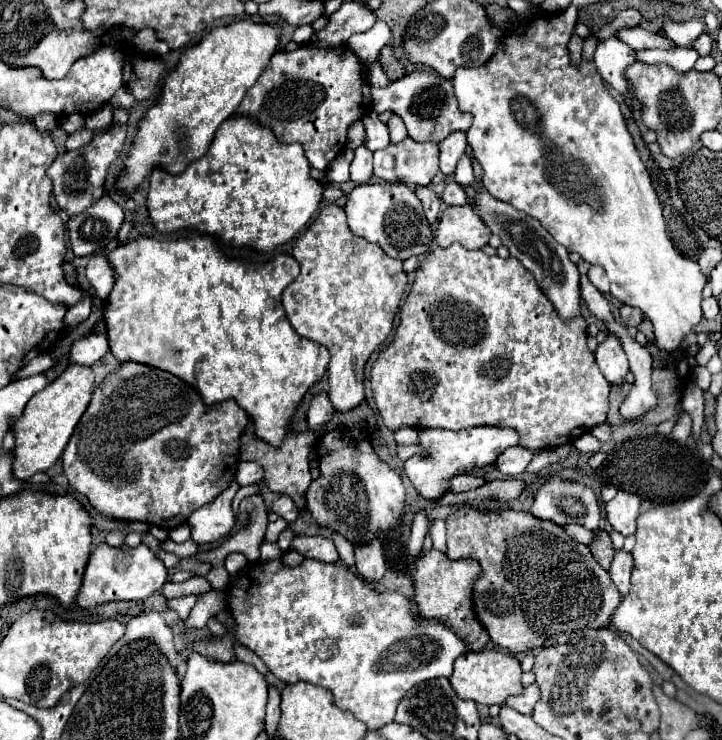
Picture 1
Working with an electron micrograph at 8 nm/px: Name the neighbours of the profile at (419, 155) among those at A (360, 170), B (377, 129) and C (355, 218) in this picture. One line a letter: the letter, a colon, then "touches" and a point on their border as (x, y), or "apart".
A: touches (372, 163)
B: touches (382, 148)
C: touches (395, 182)

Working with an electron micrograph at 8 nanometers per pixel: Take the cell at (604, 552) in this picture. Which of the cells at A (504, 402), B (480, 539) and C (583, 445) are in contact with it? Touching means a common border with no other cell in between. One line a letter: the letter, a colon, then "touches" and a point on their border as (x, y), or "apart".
A: apart
B: touches (596, 560)
C: apart

